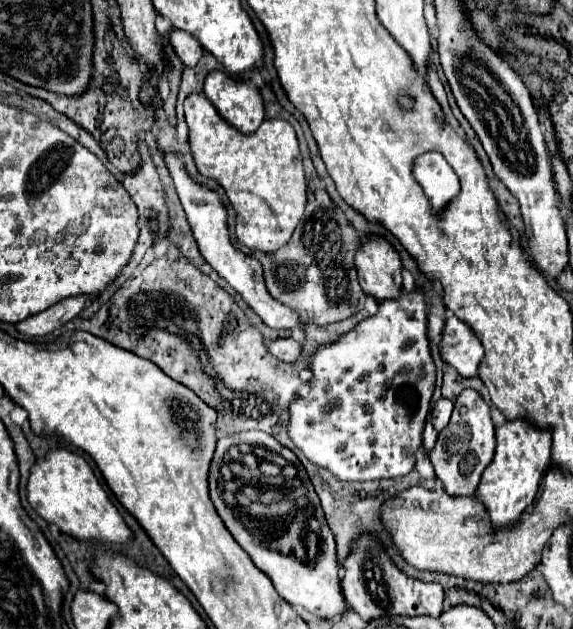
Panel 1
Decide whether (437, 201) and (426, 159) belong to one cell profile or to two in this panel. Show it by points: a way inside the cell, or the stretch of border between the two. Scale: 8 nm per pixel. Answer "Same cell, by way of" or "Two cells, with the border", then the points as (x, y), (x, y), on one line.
Same cell, by way of (438, 200), (427, 173)

